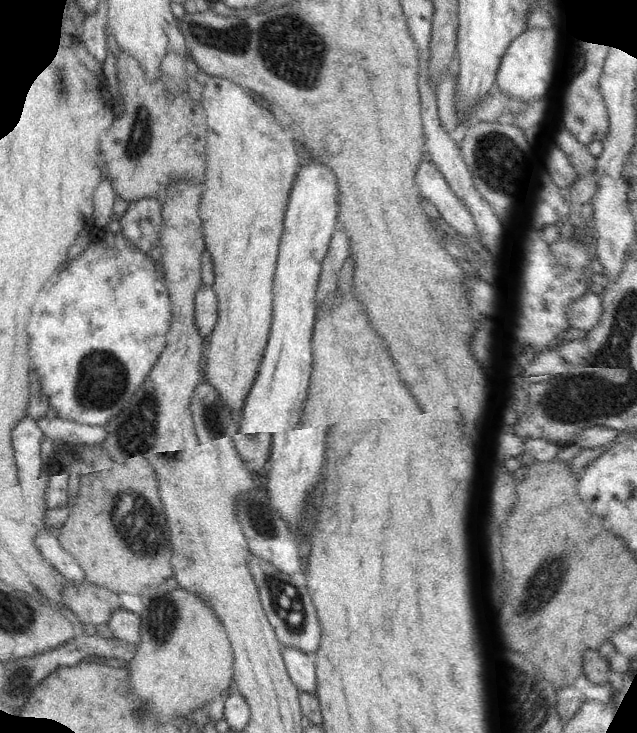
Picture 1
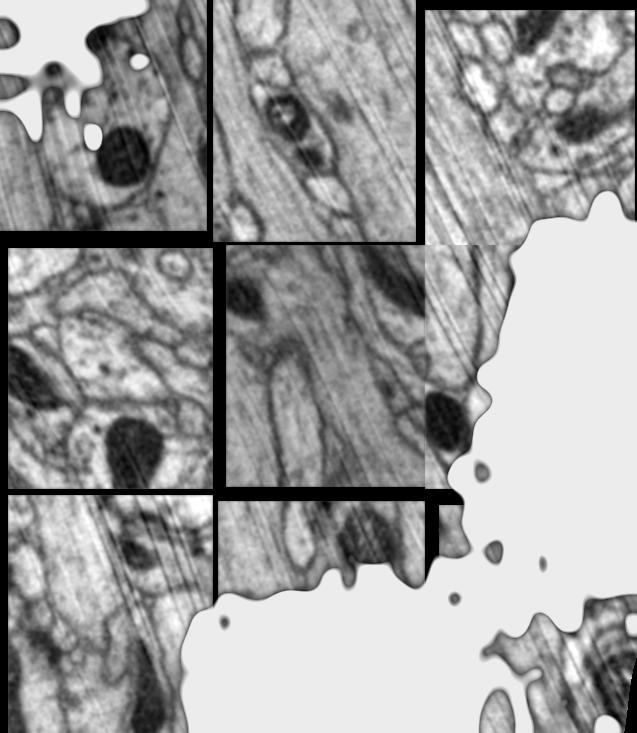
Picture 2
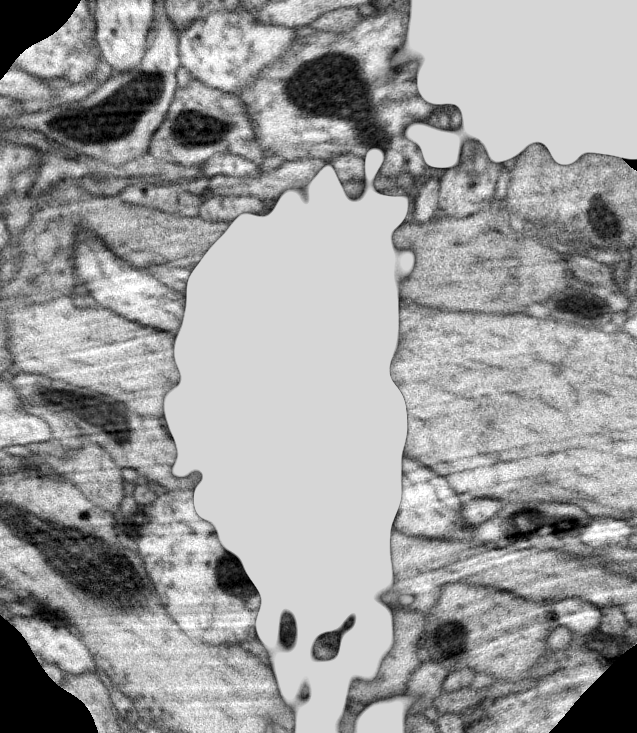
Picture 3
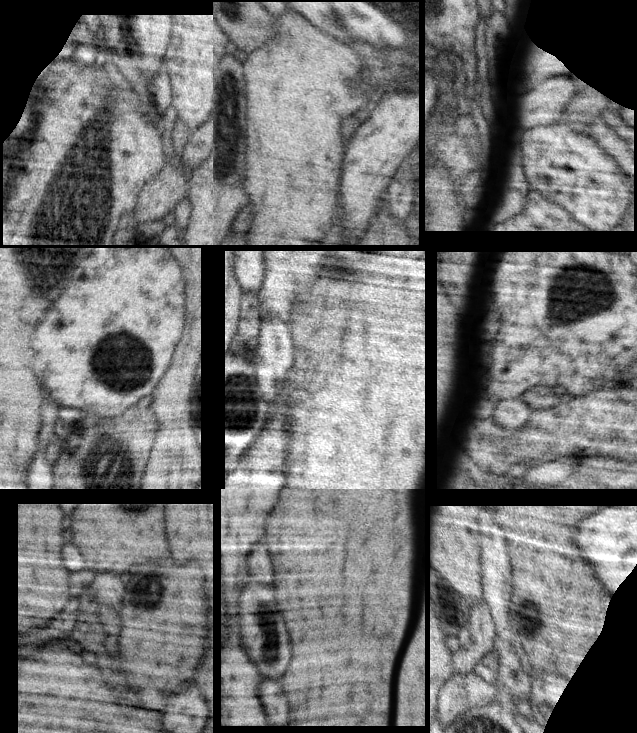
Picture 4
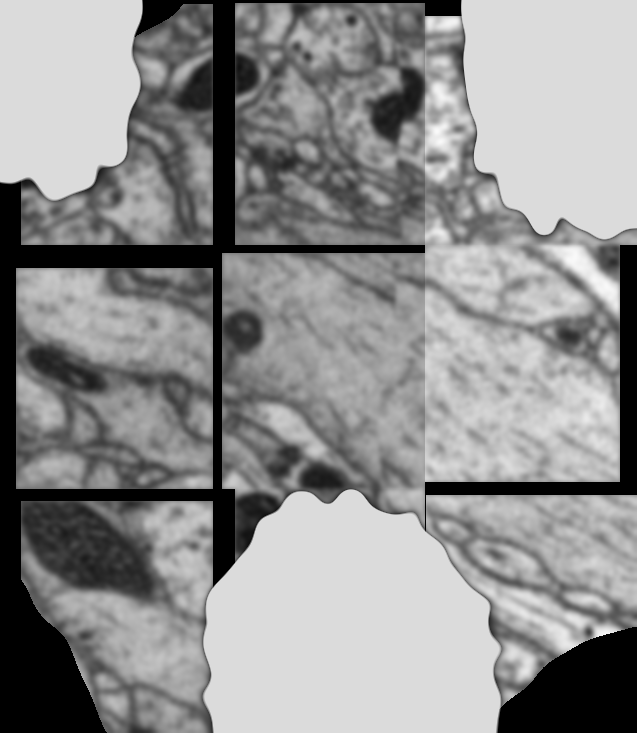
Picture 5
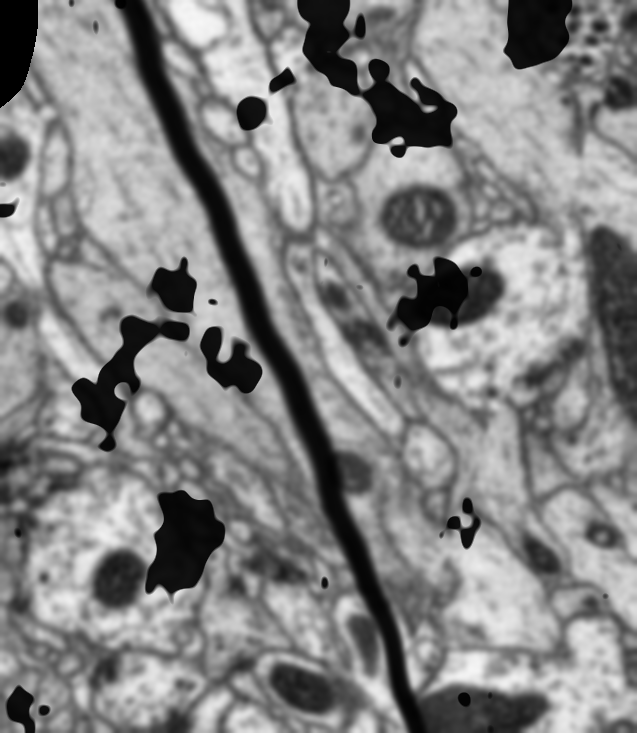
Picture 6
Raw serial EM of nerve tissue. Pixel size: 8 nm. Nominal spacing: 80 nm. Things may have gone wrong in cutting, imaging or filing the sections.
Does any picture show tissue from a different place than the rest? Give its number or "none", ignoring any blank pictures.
none

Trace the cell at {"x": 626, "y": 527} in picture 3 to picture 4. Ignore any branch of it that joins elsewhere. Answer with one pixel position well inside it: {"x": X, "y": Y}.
{"x": 276, "y": 705}

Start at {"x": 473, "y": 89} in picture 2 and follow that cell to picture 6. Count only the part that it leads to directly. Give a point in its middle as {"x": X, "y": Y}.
{"x": 148, "y": 408}

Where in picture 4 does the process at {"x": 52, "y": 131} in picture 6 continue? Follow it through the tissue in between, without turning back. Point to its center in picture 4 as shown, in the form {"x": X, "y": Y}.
{"x": 454, "y": 694}

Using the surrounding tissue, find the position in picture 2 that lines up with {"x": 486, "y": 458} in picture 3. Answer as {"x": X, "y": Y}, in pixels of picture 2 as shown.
{"x": 326, "y": 49}

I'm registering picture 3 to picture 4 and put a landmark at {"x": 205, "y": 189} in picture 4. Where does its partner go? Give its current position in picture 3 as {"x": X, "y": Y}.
{"x": 114, "y": 448}

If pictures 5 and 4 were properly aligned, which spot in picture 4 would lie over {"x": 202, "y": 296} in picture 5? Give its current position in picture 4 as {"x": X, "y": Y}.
{"x": 347, "y": 203}

